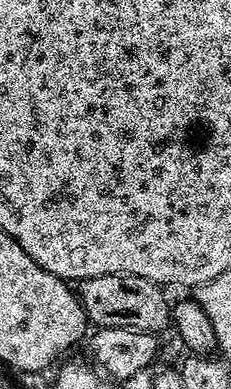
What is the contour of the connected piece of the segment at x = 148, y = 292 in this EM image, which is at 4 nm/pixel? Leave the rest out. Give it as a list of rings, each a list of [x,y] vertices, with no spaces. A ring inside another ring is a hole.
[[[104,275],[83,279],[79,283],[85,318],[94,328],[122,327],[145,331],[156,337],[161,335],[160,331],[169,331],[171,327],[171,300],[161,291],[164,291],[162,284],[138,275]]]

